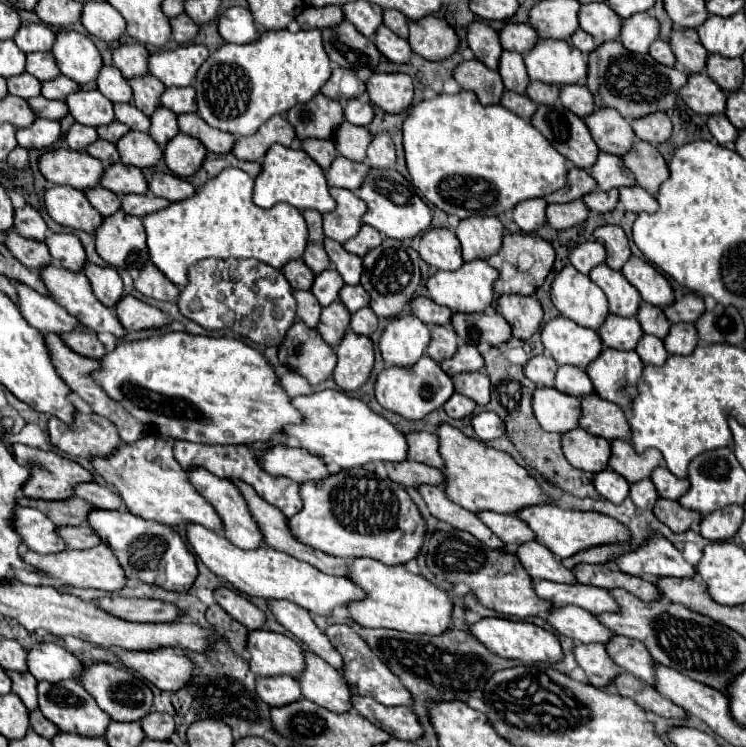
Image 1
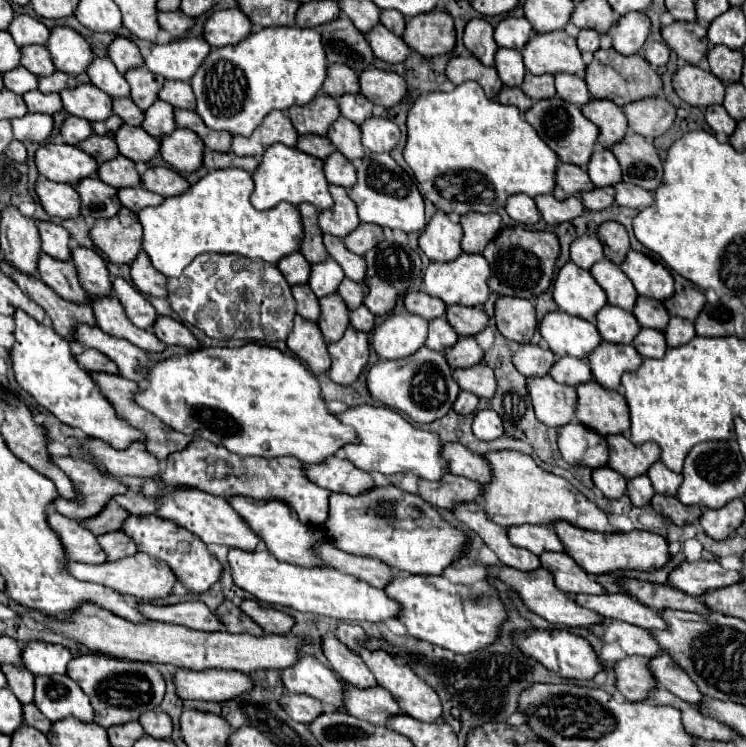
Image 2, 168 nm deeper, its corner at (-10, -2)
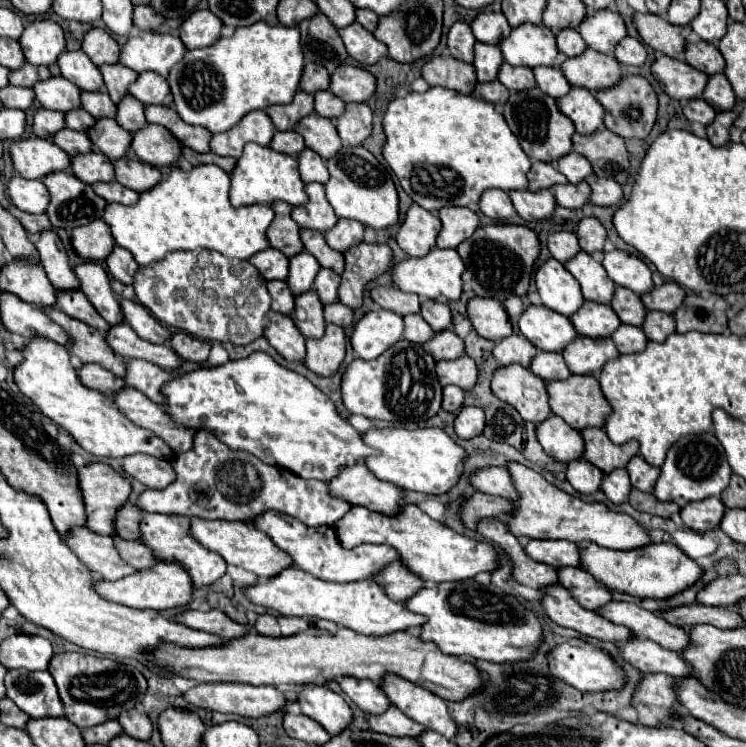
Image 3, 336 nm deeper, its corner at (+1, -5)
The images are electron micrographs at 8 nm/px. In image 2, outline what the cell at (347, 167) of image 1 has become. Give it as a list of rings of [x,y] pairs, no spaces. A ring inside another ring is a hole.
[[[333,152],[325,160],[325,176],[327,176],[329,184],[353,188],[353,184],[357,180],[357,170],[341,152]]]

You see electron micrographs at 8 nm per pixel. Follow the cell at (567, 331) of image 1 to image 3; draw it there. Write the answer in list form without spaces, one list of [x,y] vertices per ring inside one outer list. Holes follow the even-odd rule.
[[[544,305],[526,307],[518,319],[518,329],[540,351],[558,353],[578,335],[568,317],[558,315]]]

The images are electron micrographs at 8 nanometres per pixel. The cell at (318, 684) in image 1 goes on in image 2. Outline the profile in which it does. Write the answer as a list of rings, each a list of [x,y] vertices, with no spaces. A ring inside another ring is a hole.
[[[341,682],[341,686],[343,686],[343,710],[347,710],[347,714],[355,718],[385,726],[387,716],[401,714],[393,696],[381,686],[357,688],[349,682]]]

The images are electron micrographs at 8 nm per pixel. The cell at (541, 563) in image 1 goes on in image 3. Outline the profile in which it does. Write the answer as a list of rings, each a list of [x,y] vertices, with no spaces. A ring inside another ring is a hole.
[[[562,567],[560,571],[560,585],[564,585],[582,607],[588,607],[592,611],[604,607],[612,601],[612,595],[608,587],[600,581],[596,581],[588,571],[580,567]]]

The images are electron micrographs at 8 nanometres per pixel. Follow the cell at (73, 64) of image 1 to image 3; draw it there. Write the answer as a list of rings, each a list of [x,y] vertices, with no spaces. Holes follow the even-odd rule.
[[[34,19],[24,27],[20,47],[28,63],[48,67],[56,63],[60,53],[66,51],[62,27],[50,19]]]

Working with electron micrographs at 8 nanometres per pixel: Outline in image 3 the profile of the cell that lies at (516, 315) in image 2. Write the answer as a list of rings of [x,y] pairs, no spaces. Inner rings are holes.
[[[472,297],[468,301],[468,319],[484,339],[504,339],[512,333],[512,325],[500,301],[488,297]]]

